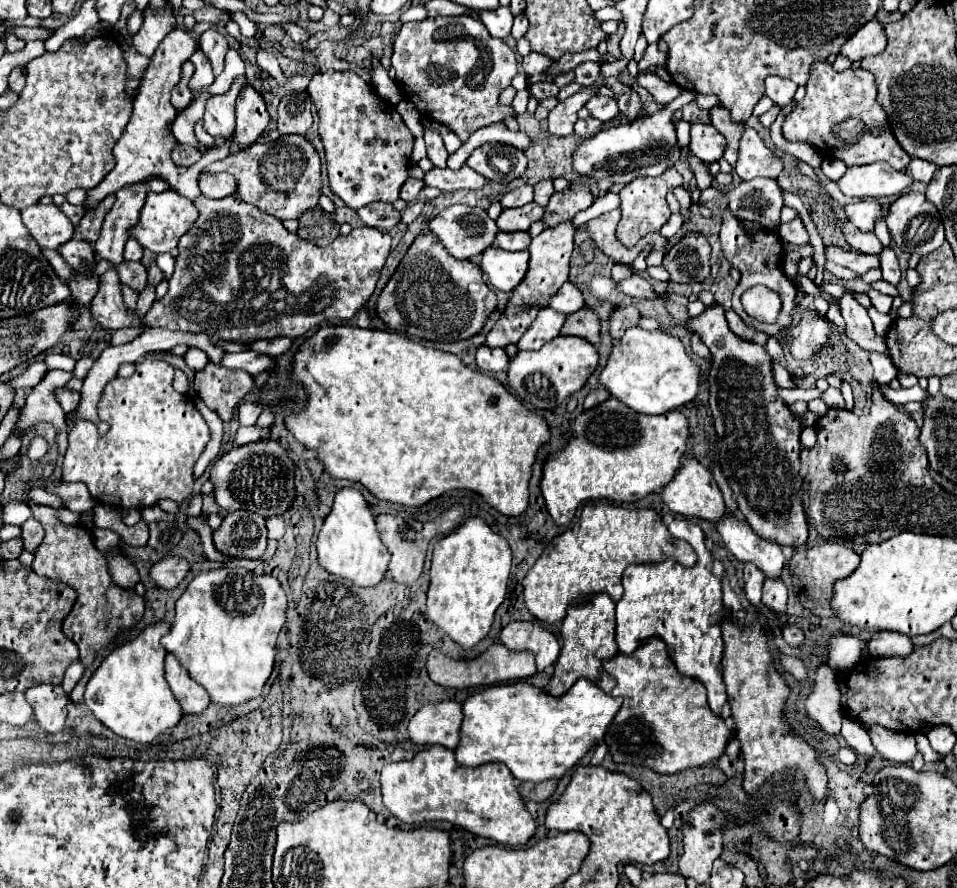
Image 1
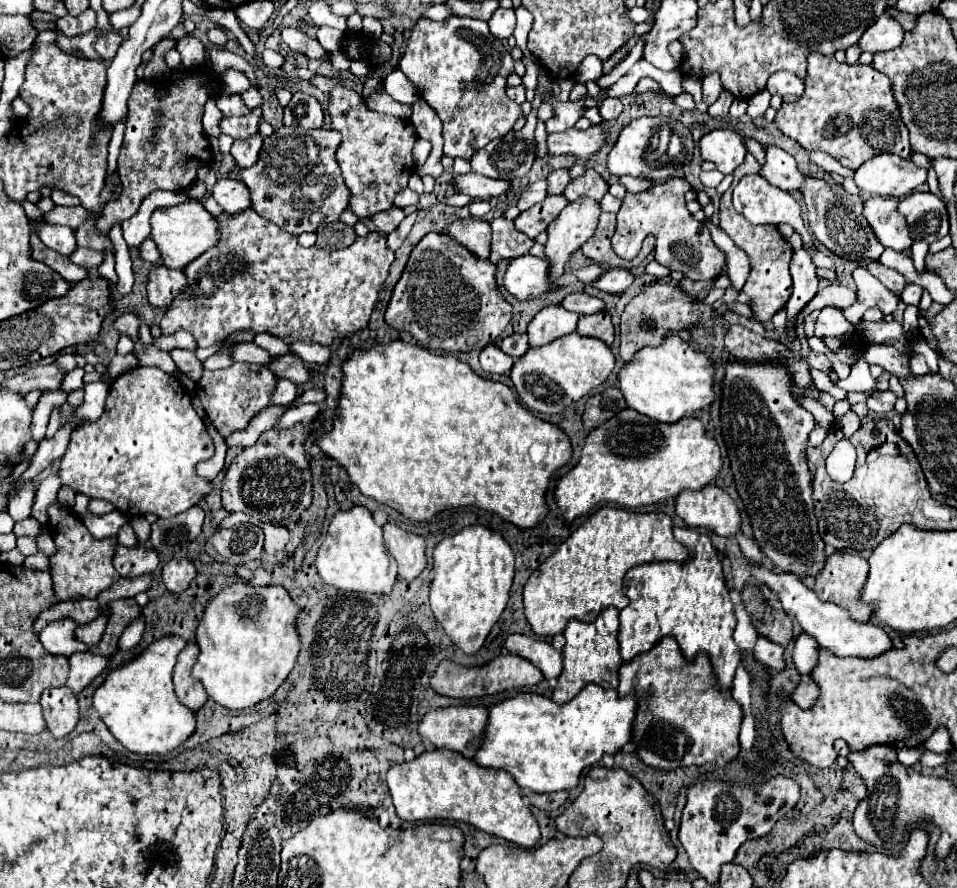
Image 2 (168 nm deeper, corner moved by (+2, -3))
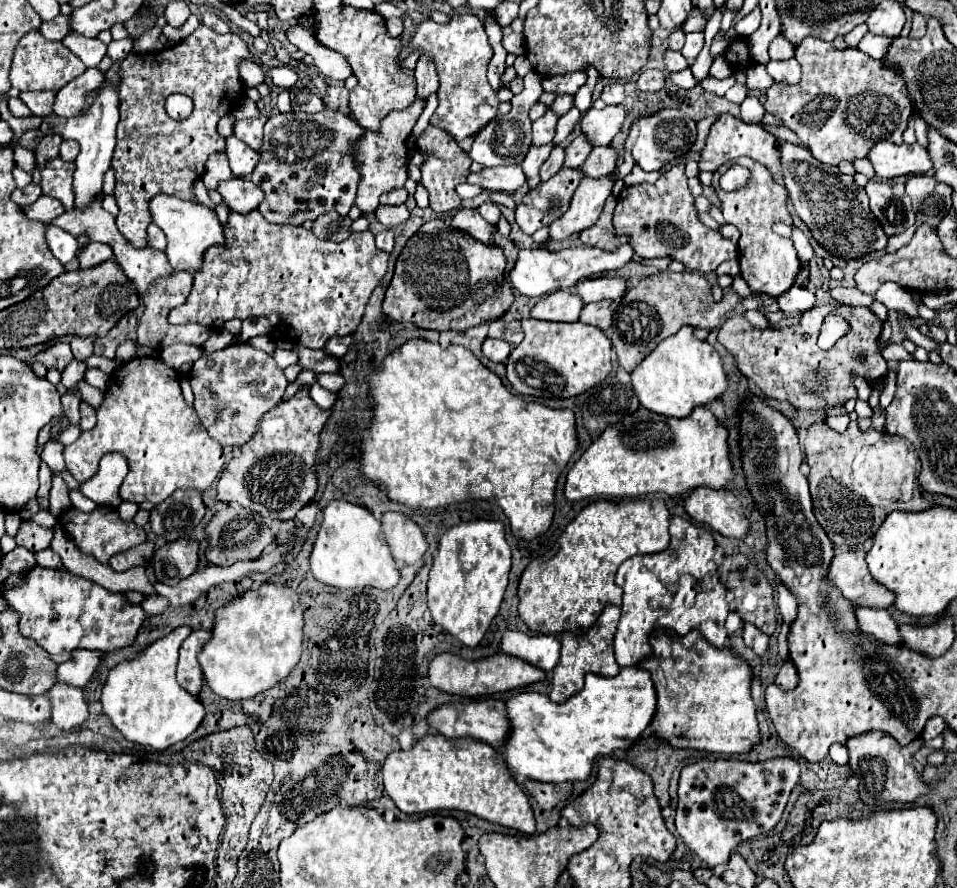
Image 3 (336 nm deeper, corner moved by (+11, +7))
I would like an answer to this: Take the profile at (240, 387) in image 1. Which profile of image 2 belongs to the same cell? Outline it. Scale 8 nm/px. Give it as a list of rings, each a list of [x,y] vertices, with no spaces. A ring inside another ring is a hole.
[[[234,363],[220,371],[204,371],[200,381],[196,383],[196,395],[222,437],[228,437],[232,431],[244,429],[252,415],[256,415],[262,407],[270,405],[270,391],[276,387],[276,377],[264,367],[254,363]]]

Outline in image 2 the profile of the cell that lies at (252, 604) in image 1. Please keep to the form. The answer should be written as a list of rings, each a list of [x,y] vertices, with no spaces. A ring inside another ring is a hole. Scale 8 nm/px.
[[[248,583],[224,585],[208,603],[196,629],[200,647],[192,677],[200,681],[210,699],[226,709],[246,709],[268,699],[288,677],[300,651],[294,629],[298,607],[284,587],[252,587]]]

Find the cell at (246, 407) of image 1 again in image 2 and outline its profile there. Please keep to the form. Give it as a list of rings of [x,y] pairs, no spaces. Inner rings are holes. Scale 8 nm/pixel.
[[[280,379],[274,389],[274,397],[270,397],[270,401],[276,405],[288,405],[292,403],[292,399],[296,399],[296,385],[288,379]]]

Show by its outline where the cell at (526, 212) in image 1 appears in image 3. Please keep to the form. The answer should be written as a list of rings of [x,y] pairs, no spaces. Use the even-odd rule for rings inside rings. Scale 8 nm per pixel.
[[[563,167],[555,177],[539,183],[523,197],[523,203],[515,209],[515,217],[523,233],[533,235],[537,229],[557,221],[567,209],[569,201],[583,179],[583,171]]]

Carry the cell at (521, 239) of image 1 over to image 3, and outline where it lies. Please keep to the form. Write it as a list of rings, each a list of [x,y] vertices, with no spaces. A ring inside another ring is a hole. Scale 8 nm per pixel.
[[[487,201],[487,203],[483,203],[483,205],[479,205],[477,207],[477,211],[481,213],[481,217],[483,219],[487,219],[489,223],[497,223],[499,221],[499,217],[501,217],[501,211],[499,211],[499,205],[495,205],[495,203],[491,203],[491,201]]]

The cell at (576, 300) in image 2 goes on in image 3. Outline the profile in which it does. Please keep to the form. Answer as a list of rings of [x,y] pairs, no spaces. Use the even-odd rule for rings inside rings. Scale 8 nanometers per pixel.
[[[597,277],[597,279],[579,281],[575,291],[583,299],[583,303],[591,303],[601,299],[609,299],[609,301],[621,299],[627,287],[629,283],[623,277]]]

